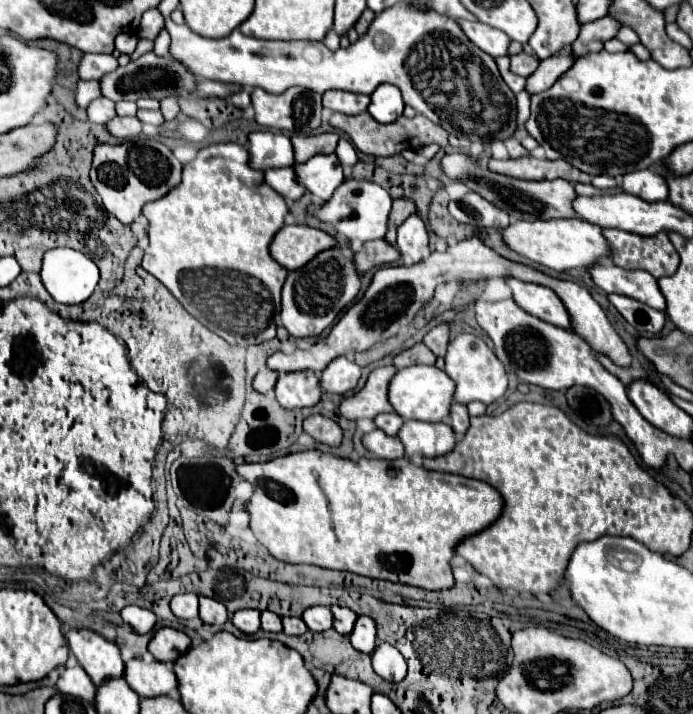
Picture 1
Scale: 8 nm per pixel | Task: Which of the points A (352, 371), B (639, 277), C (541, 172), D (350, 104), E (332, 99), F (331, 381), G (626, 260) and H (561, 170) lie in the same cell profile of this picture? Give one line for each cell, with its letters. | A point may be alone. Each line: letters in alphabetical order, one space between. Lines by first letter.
A F
B
C H
D E
G

